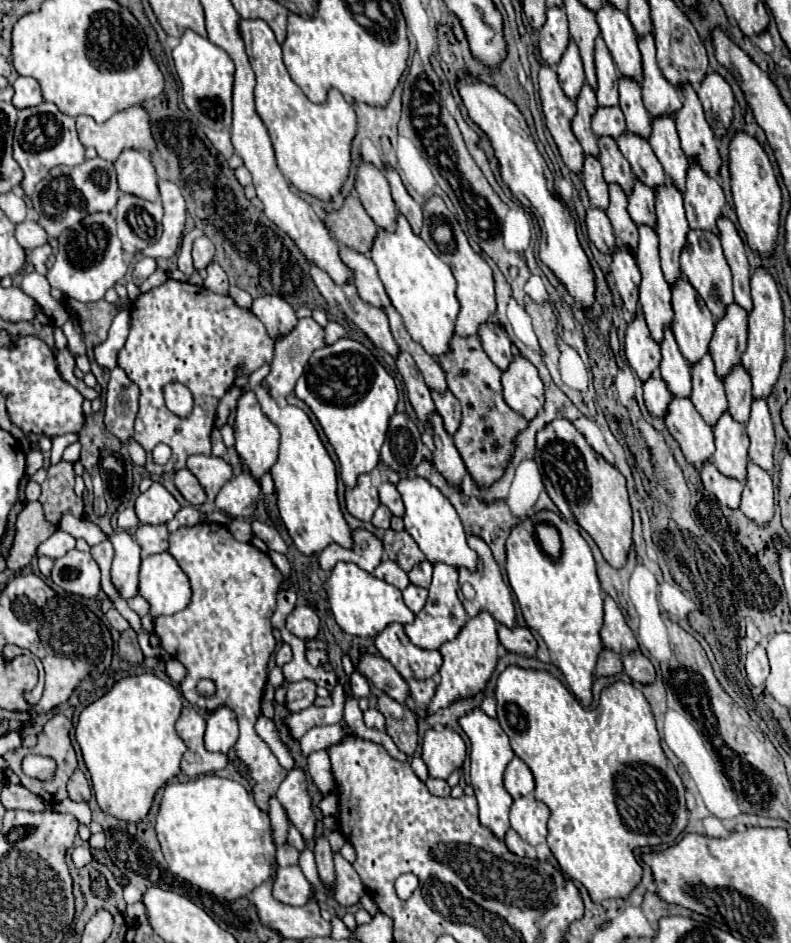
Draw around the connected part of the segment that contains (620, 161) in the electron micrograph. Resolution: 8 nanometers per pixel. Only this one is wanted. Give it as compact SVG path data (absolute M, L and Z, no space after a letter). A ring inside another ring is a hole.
M600 137L598 145L600 145L600 163L604 167L606 183L616 183L622 187L626 195L630 195L634 187L634 173L628 161L624 161L624 155L620 153L616 141L610 137Z

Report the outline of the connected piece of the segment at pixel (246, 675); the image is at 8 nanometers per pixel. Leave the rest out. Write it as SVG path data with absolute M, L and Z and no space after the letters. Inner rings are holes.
M198 523L194 527L180 527L178 531L170 533L170 549L168 553L178 561L182 571L188 575L192 583L192 601L190 605L170 617L158 617L154 619L154 633L160 637L162 649L178 659L186 667L186 677L180 683L182 695L202 711L216 711L220 707L230 707L238 715L240 723L240 737L234 745L236 755L240 761L248 767L248 775L254 781L252 787L252 797L256 805L268 813L270 797L276 795L280 783L286 779L288 771L278 763L270 747L258 737L254 725L256 719L262 715L260 713L260 703L262 703L262 691L264 683L268 681L268 659L276 649L276 639L272 635L272 613L276 611L276 593L282 583L282 573L274 567L270 557L262 551L258 551L252 543L242 543L236 541L226 525L220 523ZM200 679L212 679L216 681L218 693L212 699L204 699L196 693L196 683Z

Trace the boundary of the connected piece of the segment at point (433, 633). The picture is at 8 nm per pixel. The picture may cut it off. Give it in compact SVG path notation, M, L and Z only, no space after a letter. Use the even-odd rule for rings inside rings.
M434 563L434 577L430 585L430 595L422 611L416 615L416 619L408 625L404 625L404 631L408 639L422 649L438 649L442 643L452 641L456 633L460 633L460 625L468 619L468 613L464 611L460 599L458 599L458 571L446 563Z

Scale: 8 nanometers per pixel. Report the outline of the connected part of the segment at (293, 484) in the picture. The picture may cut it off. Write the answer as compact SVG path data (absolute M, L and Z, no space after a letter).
M258 385L254 393L264 415L280 431L280 455L278 455L278 463L272 467L270 473L276 485L280 517L288 533L292 535L294 545L304 555L320 553L330 543L338 543L340 547L352 547L350 529L344 521L336 495L336 467L326 447L322 445L312 421L300 407L294 405L280 407L270 397L268 387Z

